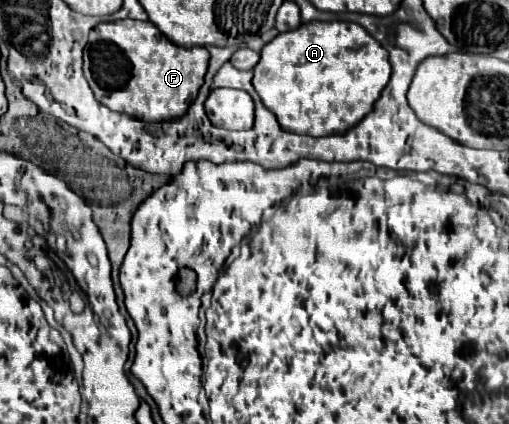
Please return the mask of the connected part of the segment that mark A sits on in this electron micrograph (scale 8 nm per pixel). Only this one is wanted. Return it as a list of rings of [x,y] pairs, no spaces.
[[[305,22],[293,32],[277,34],[261,50],[261,60],[255,66],[253,86],[261,102],[277,116],[281,128],[295,134],[329,136],[343,134],[353,128],[365,114],[371,112],[381,90],[391,76],[387,50],[353,22]]]

